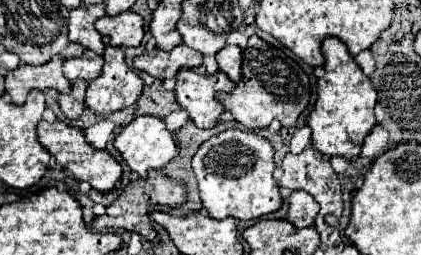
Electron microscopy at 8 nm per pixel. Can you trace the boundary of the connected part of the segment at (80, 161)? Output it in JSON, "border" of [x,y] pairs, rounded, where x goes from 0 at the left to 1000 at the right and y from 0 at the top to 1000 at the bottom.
{"border":[[[97,475],[88,490],[88,529],[93,529],[97,569],[131,616],[131,631],[145,655],[164,663],[188,710],[207,710],[221,741],[245,749],[245,757],[264,749],[273,718],[287,702],[287,647],[249,584],[226,584],[221,569],[207,569],[202,522],[192,506],[169,498],[150,475],[126,475],[126,482]]]}

